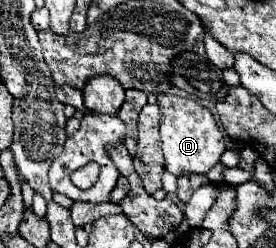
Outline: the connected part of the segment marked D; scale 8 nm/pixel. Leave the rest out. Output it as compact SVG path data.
M158 95L160 115L160 135L162 135L162 151L166 157L166 171L172 175L184 173L200 173L206 175L226 151L226 137L220 131L214 115L196 103L194 99L178 97L178 95Z

